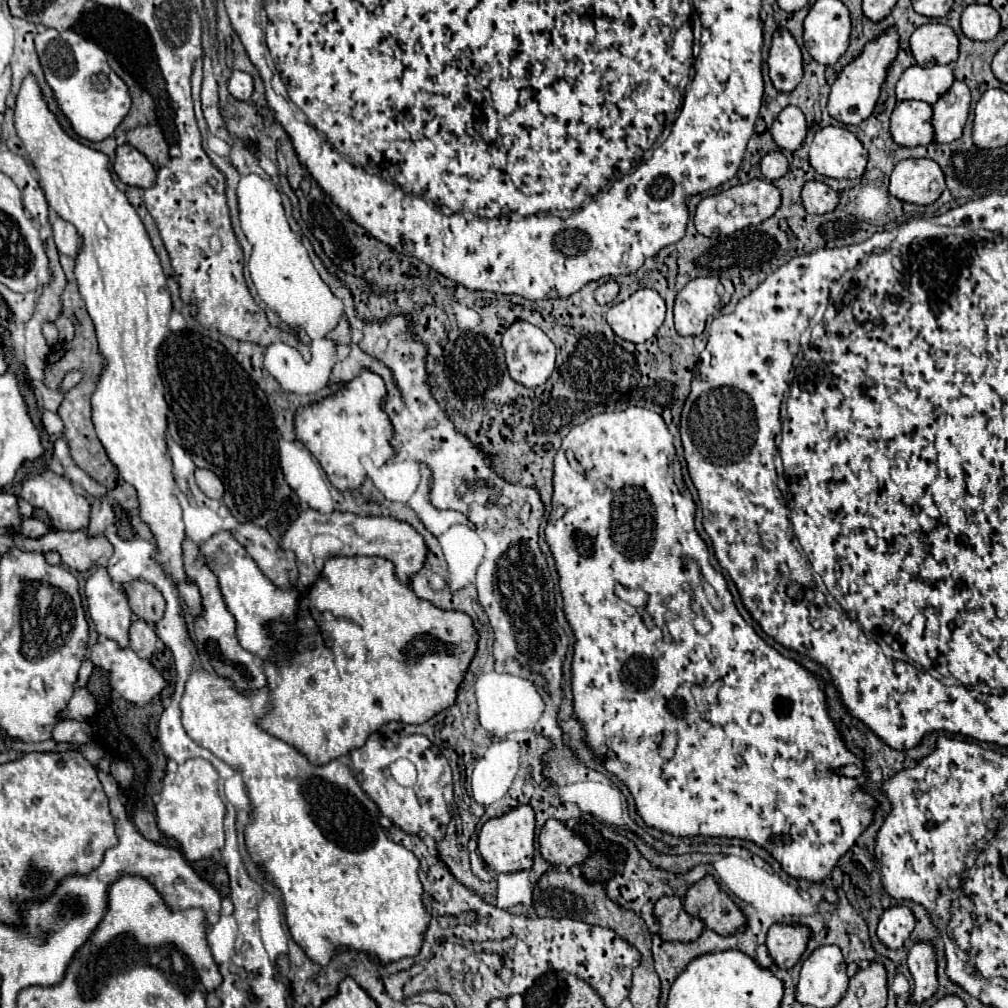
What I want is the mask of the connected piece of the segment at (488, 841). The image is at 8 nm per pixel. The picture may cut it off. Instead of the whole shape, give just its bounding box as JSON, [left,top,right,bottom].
[478,805,536,873]

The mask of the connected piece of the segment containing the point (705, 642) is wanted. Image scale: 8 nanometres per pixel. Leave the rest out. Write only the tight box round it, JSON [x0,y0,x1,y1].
[546,407,878,881]

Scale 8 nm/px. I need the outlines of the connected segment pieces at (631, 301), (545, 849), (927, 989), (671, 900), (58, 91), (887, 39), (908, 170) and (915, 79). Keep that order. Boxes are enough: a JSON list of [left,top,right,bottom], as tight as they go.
[[606,289,664,343],[540,819,588,869],[908,941,938,1003],[654,895,706,941],[34,29,132,141],[828,25,900,125],[890,159,944,205],[896,65,954,105]]

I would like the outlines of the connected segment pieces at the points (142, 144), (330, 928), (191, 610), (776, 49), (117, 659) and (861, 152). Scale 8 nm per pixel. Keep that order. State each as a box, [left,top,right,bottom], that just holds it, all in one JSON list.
[[126,125,170,169],[180,667,428,965],[14,73,200,617],[768,27,802,91],[90,637,166,705],[810,127,868,179]]

